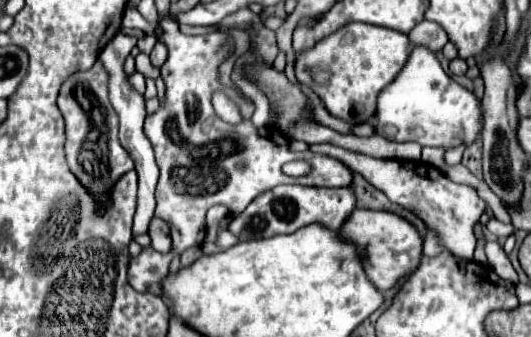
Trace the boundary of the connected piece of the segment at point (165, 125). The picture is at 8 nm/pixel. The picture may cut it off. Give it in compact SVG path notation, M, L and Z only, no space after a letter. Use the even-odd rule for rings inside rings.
M166 21L166 25L162 25L164 35L162 35L162 43L166 43L168 47L168 59L162 65L162 77L166 83L166 101L160 105L158 111L154 111L152 115L146 117L144 123L144 133L152 143L152 149L156 153L156 163L160 167L160 181L156 187L156 217L164 219L170 225L172 231L172 247L169 253L159 254L153 252L151 247L142 249L142 253L134 259L130 259L128 265L128 281L130 285L144 293L150 291L154 295L162 295L162 279L166 277L168 265L176 255L181 255L182 251L186 251L188 247L196 247L202 245L204 241L204 217L206 211L212 205L224 203L228 209L240 209L244 211L248 207L248 203L252 199L256 199L258 195L266 193L268 189L274 189L276 185L282 183L298 183L298 185L310 185L310 187L348 187L352 183L352 171L338 159L322 155L322 153L312 153L312 151L302 151L302 153L294 153L290 151L290 141L288 139L270 139L270 137L262 137L258 133L258 129L252 125L250 117L254 113L254 103L242 93L236 91L232 87L224 87L220 83L220 73L218 67L228 59L228 37L224 33L206 33L206 35L184 35L178 31L178 25L174 25L174 21ZM224 89L240 107L244 121L240 125L228 125L222 119L216 117L210 97L214 91ZM292 159L306 159L312 165L310 175L306 177L288 177L282 173L282 165L292 161Z

